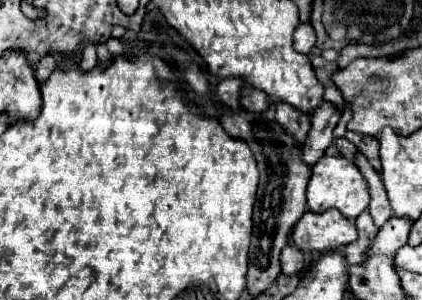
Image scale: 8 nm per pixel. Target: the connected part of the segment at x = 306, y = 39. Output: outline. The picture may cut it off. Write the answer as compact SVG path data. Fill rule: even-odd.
M310 22L299 23L294 31L294 49L302 55L310 55L316 45L316 33Z

